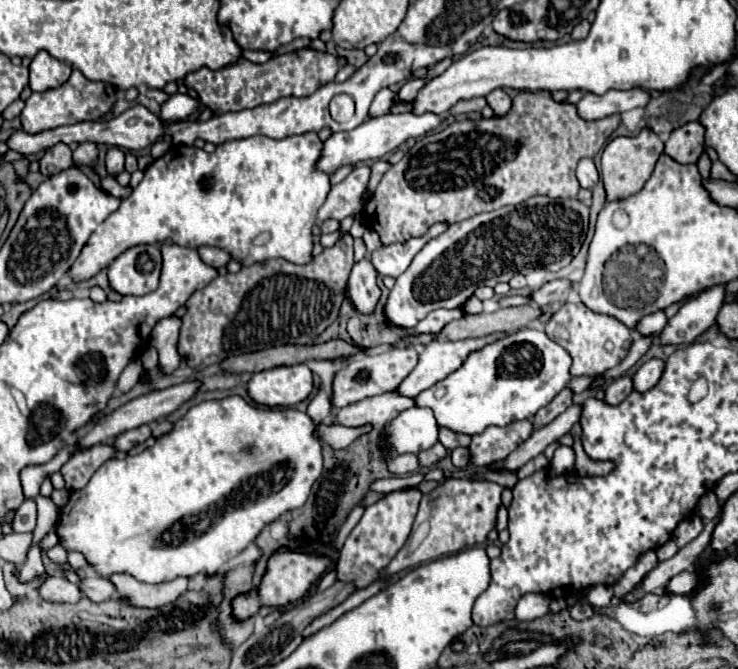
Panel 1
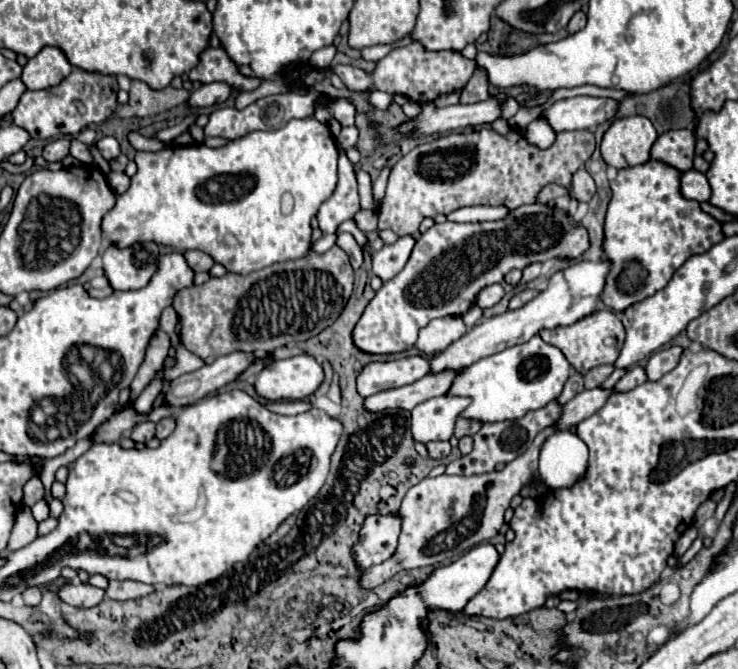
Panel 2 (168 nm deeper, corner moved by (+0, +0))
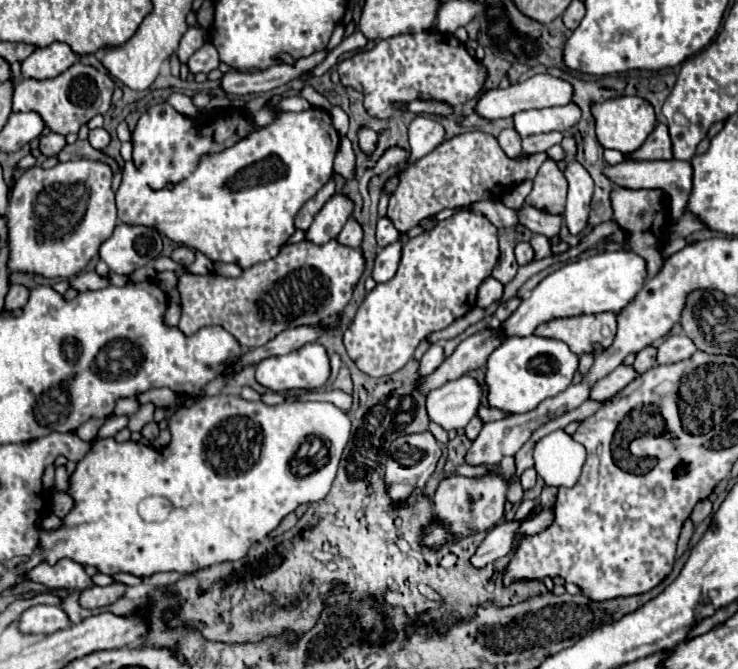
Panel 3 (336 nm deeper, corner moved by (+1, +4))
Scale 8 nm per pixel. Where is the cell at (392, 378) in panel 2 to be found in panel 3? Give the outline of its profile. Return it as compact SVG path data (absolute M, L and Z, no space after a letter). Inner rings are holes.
M432 344L430 346L430 350L422 356L422 360L420 360L420 366L418 366L418 374L420 376L426 376L426 374L430 374L430 372L434 372L438 366L440 366L440 362L444 360L444 352L442 352L442 346L438 346L438 344Z

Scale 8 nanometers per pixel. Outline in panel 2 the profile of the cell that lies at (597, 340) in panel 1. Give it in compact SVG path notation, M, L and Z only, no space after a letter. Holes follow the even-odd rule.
M599 308L593 316L585 316L585 320L579 320L571 326L561 326L561 328L553 328L553 330L541 330L539 336L547 342L557 346L567 362L581 374L585 374L587 370L601 366L601 364L613 364L619 356L621 344L625 340L625 328L621 324L621 320L617 318L617 314L613 314L607 308Z

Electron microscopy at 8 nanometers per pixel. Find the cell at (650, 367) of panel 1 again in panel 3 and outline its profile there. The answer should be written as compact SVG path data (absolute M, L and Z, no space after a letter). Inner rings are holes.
M668 336L658 346L656 362L658 364L674 364L674 362L690 358L694 352L696 352L696 346L688 336Z

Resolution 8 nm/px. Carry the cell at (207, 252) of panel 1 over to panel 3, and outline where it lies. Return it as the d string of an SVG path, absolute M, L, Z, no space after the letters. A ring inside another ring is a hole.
M178 246L174 252L172 252L172 260L180 262L180 264L186 264L190 266L194 260L196 260L196 252L192 248L186 248L186 246Z

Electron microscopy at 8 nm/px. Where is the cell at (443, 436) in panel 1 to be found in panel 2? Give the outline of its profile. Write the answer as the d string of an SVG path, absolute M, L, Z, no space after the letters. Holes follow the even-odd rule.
M459 418L457 424L455 424L455 436L457 438L463 438L463 436L473 436L479 432L483 424L479 420L465 420L465 418Z

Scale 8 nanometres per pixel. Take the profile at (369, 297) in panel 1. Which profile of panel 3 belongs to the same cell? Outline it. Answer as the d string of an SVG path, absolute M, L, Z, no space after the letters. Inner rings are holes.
M350 218L350 220L344 224L344 228L342 228L342 232L338 234L336 240L338 240L340 244L344 244L344 246L360 248L360 242L362 242L362 228L360 228L360 224L358 224L354 218Z

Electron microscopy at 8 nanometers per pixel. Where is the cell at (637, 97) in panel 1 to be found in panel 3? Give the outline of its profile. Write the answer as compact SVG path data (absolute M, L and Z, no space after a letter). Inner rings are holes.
M568 102L566 106L550 106L542 110L524 110L514 116L514 128L524 138L530 134L542 132L568 132L582 118L582 110L578 104Z

